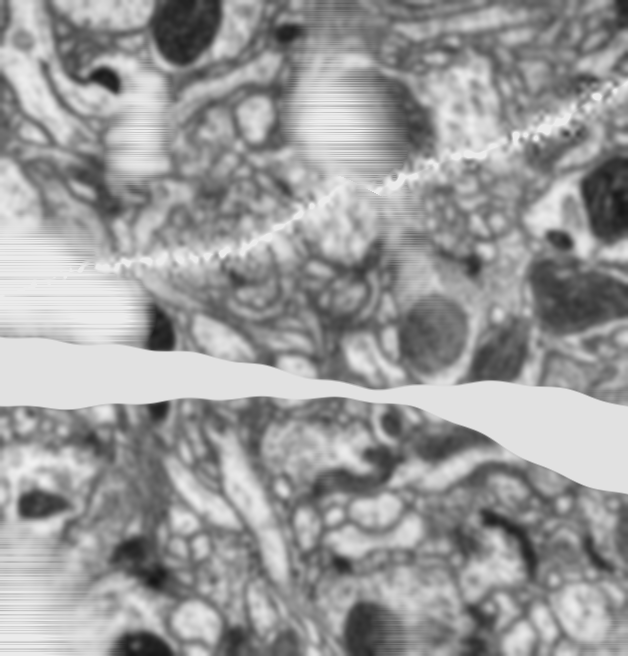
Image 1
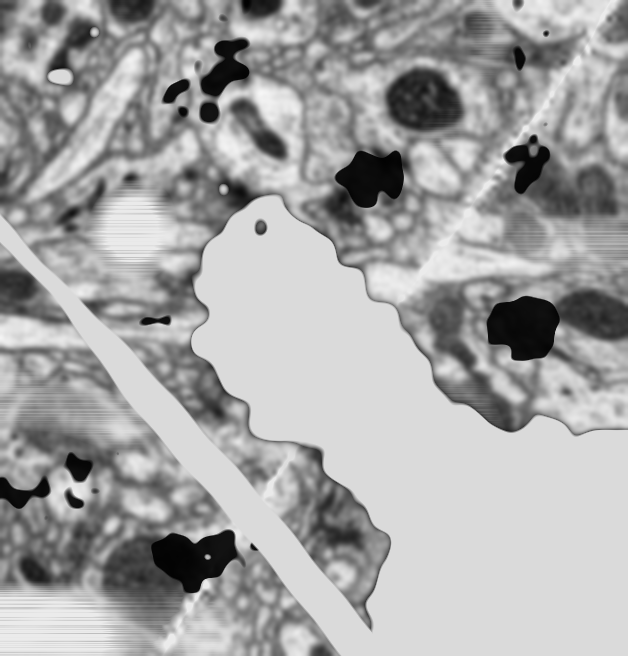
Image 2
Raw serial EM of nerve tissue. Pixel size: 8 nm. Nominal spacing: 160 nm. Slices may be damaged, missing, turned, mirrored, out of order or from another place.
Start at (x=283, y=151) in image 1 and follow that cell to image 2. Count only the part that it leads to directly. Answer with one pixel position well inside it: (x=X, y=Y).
(x=142, y=503)

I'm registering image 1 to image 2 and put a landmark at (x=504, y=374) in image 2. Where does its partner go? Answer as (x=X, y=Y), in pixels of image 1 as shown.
(x=391, y=495)

